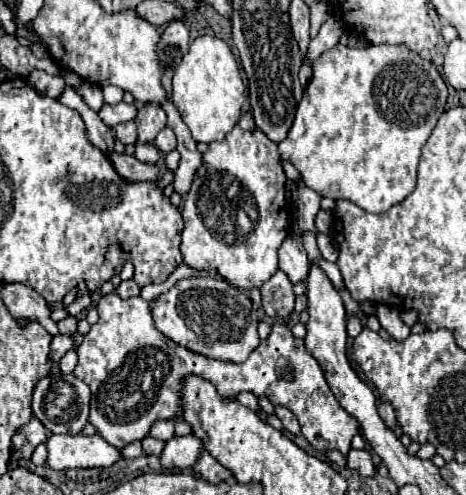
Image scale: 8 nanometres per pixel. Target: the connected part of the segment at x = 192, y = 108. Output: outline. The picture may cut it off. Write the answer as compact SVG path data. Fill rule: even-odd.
M200 35L190 43L190 51L184 55L182 63L174 69L174 95L172 103L188 125L192 139L198 143L222 141L226 133L234 129L242 115L244 103L244 83L240 77L238 63L228 47L218 37Z

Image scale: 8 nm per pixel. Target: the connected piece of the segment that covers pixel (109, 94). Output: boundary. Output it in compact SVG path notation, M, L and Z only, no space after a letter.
M108 85L108 87L104 87L102 93L104 93L104 103L108 103L108 105L116 105L116 103L120 103L120 101L122 101L122 95L124 95L124 91L122 91L120 87L116 87L116 85Z

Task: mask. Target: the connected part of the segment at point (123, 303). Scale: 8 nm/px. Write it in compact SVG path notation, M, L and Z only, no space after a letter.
M116 293L104 295L96 305L98 315L100 315L98 323L92 325L92 329L84 337L82 345L76 349L78 365L74 369L74 375L78 379L82 379L92 391L88 421L96 427L96 431L108 443L122 449L132 441L142 441L150 433L150 427L158 419L182 419L182 407L184 407L182 379L194 373L198 377L210 381L224 401L236 399L236 395L242 391L250 391L256 397L262 397L262 395L268 397L274 405L288 407L296 415L296 419L300 421L302 435L308 439L308 443L316 451L340 451L342 455L348 453L352 437L356 433L360 433L360 423L340 407L340 403L336 401L334 393L330 391L330 387L324 379L324 371L320 369L318 361L304 349L304 339L296 339L290 333L288 325L274 323L268 339L262 339L260 345L250 353L250 357L244 363L226 363L226 361L208 359L200 353L184 349L182 345L164 337L156 329L148 305L150 303L144 301L142 297L120 299Z

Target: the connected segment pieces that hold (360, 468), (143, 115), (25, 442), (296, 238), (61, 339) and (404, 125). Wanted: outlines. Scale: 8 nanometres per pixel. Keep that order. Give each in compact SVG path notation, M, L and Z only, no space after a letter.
M350 449L350 453L348 453L348 467L356 469L362 477L372 477L376 473L370 453L364 451L364 449Z
M146 103L134 121L138 125L138 143L152 143L156 135L166 127L166 113L160 105Z
M36 417L24 425L24 429L18 431L18 435L12 439L12 459L30 459L36 445L46 441L46 429L36 421Z
M288 235L284 239L284 243L278 249L278 265L294 285L300 281L306 281L310 259L304 251L300 235Z
M56 335L50 343L50 357L52 357L52 365L56 367L58 365L58 359L66 353L74 349L74 339L72 335Z
M336 45L314 63L314 75L298 103L288 137L278 143L280 157L290 161L302 181L328 199L348 199L368 213L384 213L404 201L416 187L418 159L440 115L446 111L448 89L436 67L406 45Z

